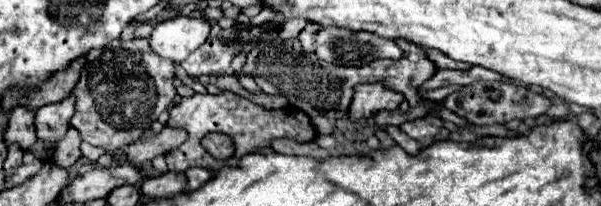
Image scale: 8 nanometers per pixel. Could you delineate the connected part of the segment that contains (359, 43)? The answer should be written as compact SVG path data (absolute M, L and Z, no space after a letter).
M307 25L301 35L299 35L303 49L307 49L309 53L315 53L319 59L337 63L337 65L353 65L353 67L361 67L365 63L371 63L373 59L399 59L403 53L397 47L395 41L371 35L367 31L345 31L345 29L323 29L317 25Z

